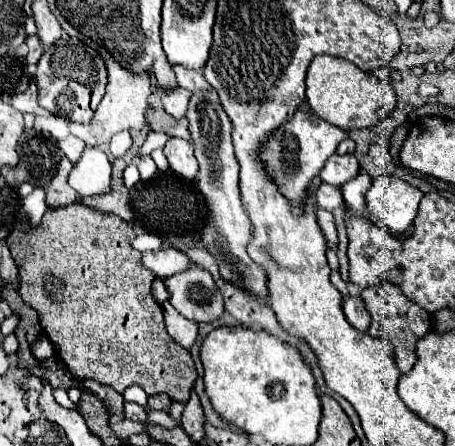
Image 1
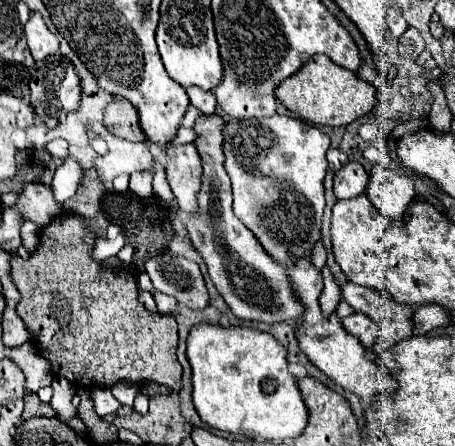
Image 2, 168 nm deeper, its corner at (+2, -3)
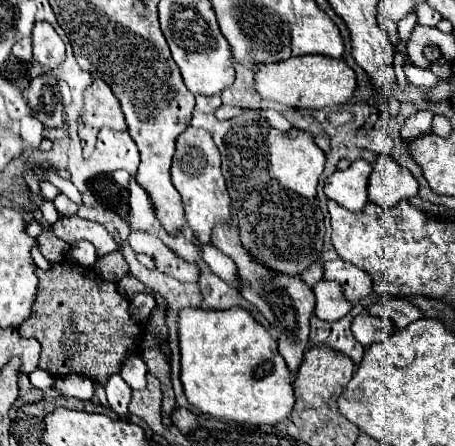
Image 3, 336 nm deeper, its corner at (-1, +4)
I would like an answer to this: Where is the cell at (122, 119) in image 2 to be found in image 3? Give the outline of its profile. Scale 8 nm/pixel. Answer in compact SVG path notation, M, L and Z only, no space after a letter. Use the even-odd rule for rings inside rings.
M95 79L85 93L85 107L79 119L79 135L83 141L93 141L101 127L127 131L119 99L111 93L111 87L105 81Z

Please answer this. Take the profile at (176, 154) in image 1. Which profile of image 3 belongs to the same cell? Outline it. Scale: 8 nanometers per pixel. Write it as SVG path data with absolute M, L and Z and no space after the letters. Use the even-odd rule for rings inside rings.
M187 127L177 137L177 151L171 165L171 177L175 189L181 193L181 203L185 209L185 217L189 229L195 239L201 243L209 243L211 229L219 221L229 221L231 217L231 199L225 187L225 177L221 173L221 157L219 149L211 139L211 133L195 127Z

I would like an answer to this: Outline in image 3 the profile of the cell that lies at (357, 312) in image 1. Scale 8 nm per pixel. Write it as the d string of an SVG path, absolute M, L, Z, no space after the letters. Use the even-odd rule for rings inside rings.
M361 313L353 319L351 331L361 345L371 345L377 341L385 341L395 333L395 325L391 319L375 317L371 313Z

